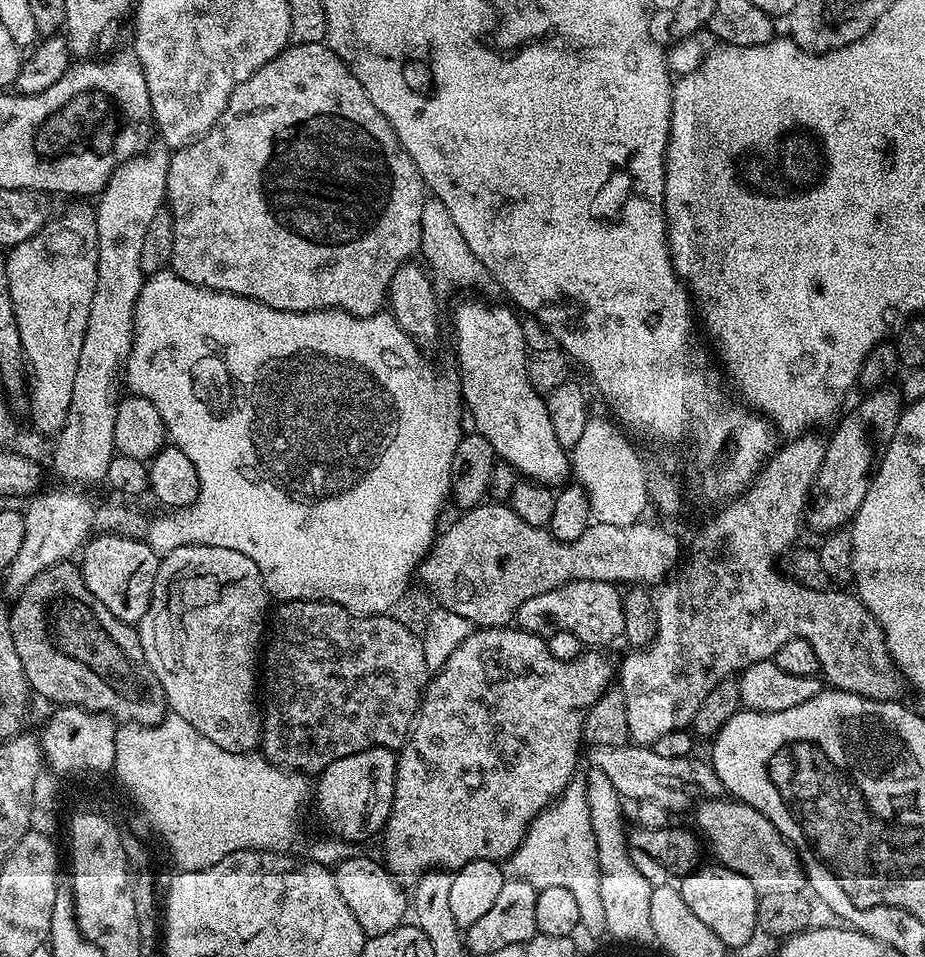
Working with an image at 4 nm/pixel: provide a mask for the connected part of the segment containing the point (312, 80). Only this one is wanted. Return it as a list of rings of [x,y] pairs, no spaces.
[[[327,43],[292,44],[285,48],[283,52],[278,53],[270,62],[266,62],[266,66],[262,66],[254,74],[250,74],[250,78],[246,78],[246,82],[242,82],[230,94],[226,110],[218,118],[218,122],[213,128],[192,144],[187,144],[185,148],[177,148],[169,155],[166,190],[168,191],[166,208],[167,211],[172,213],[172,221],[174,222],[174,250],[172,251],[171,271],[176,272],[183,280],[190,282],[194,286],[202,286],[215,292],[238,294],[251,300],[260,300],[274,310],[317,312],[323,308],[338,308],[341,312],[349,312],[351,316],[372,316],[375,312],[381,311],[385,307],[390,278],[394,278],[394,270],[398,270],[398,266],[409,263],[415,257],[412,255],[417,255],[420,252],[420,231],[422,230],[422,214],[424,213],[426,199],[424,179],[420,177],[420,172],[416,169],[416,164],[410,158],[408,151],[400,144],[400,139],[390,126],[390,122],[386,122],[382,110],[378,110],[378,106],[374,106],[374,102],[370,102],[366,90],[362,90],[362,82],[358,82],[358,78],[354,78],[354,74],[342,62],[342,58],[338,58],[338,54],[333,52]]]

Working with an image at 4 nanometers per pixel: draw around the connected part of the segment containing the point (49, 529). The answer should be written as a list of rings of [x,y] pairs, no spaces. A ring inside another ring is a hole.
[[[56,488],[53,492],[35,496],[27,501],[28,508],[24,512],[26,538],[14,562],[6,570],[5,576],[8,577],[4,580],[4,588],[11,594],[19,594],[27,584],[34,582],[34,578],[38,578],[38,574],[42,574],[42,570],[71,561],[83,549],[94,528],[96,508],[82,493],[72,488]]]

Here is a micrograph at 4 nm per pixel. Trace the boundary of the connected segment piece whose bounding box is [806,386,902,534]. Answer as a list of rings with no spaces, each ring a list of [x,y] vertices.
[[[884,386],[869,391],[865,396],[868,397],[861,404],[854,405],[848,413],[845,411],[835,421],[836,429],[832,437],[827,437],[822,464],[812,483],[810,499],[806,505],[807,527],[809,524],[819,534],[831,534],[843,529],[855,516],[858,506],[862,506],[862,498],[866,498],[868,481],[878,456],[876,432],[880,432],[881,441],[886,442],[900,421],[902,399],[899,391],[892,389],[891,392],[888,386]]]

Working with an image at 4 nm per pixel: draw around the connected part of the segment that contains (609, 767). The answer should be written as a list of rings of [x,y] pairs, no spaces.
[[[631,742],[620,748],[614,746],[593,747],[588,756],[591,767],[602,770],[614,786],[614,790],[625,801],[649,800],[658,802],[670,810],[695,805],[702,800],[714,800],[725,795],[722,782],[707,759],[696,760],[695,755],[662,758],[650,746],[637,746]]]

